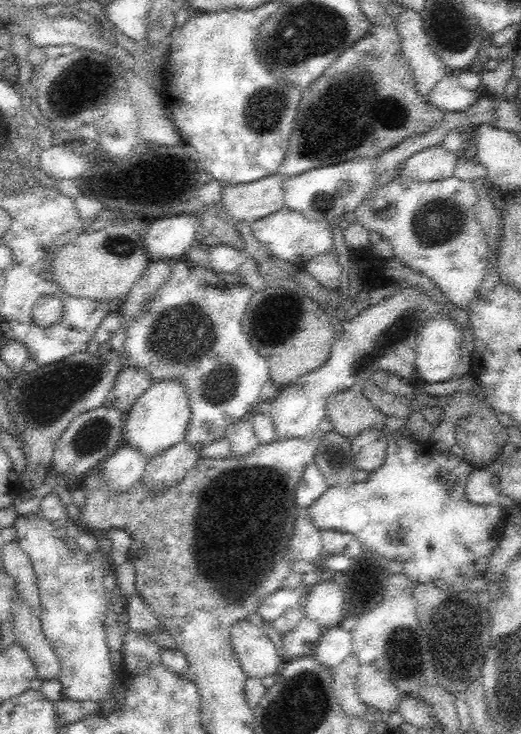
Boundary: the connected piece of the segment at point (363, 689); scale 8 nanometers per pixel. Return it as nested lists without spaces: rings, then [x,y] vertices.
[[[376,664],[359,666],[355,692],[363,706],[378,708],[380,712],[397,710],[402,696],[398,686],[390,680],[390,674]]]

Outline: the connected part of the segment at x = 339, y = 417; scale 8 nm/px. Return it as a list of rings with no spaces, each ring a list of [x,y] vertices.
[[[358,386],[332,394],[326,401],[325,419],[332,423],[334,432],[353,439],[365,430],[386,430],[387,416],[374,408]]]

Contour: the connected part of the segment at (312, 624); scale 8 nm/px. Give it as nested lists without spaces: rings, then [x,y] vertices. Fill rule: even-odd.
[[[305,615],[292,630],[281,634],[279,653],[287,659],[315,656],[323,631],[316,621]]]

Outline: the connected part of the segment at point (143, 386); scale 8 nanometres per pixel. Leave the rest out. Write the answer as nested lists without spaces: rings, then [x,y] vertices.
[[[122,366],[114,381],[111,395],[113,407],[126,414],[134,402],[152,386],[152,383],[150,375],[145,370]]]

